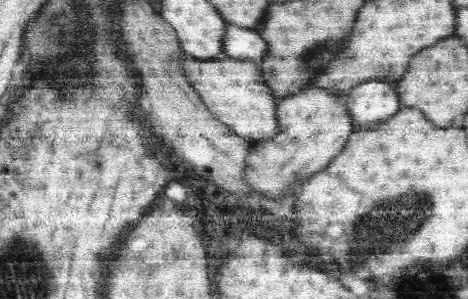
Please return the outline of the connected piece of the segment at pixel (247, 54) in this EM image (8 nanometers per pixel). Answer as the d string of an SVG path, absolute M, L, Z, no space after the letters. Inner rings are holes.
M228 24L223 34L223 55L237 60L251 60L256 65L267 54L267 41L256 29L247 29L237 25Z

